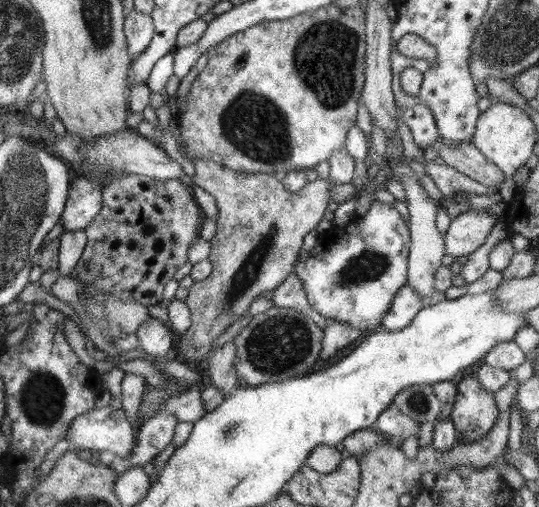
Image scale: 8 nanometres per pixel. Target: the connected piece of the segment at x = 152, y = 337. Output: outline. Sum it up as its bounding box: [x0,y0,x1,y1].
[135,316,173,359]

